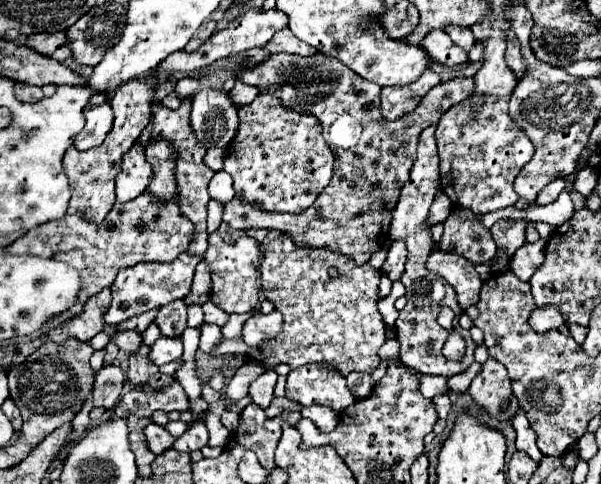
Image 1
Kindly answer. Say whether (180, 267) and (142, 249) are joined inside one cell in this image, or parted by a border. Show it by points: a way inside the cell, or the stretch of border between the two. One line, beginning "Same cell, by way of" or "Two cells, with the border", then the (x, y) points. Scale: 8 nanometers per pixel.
Two cells, with the border (111, 289), (119, 270), (136, 266), (139, 262), (173, 262), (179, 254), (188, 251)

